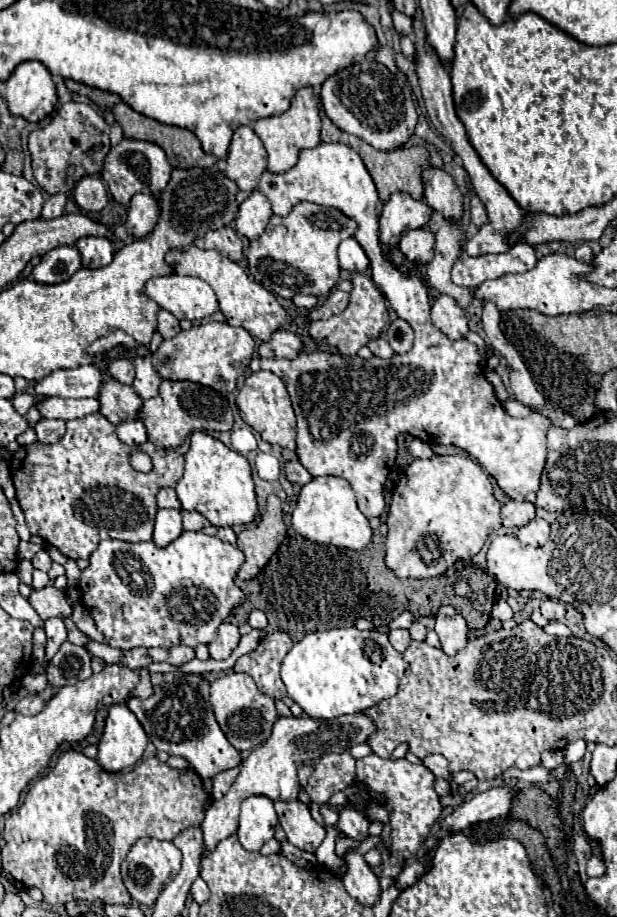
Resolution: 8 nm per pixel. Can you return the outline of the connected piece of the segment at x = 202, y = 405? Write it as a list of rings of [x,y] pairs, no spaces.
[[[164,380],[160,384],[160,394],[156,398],[144,400],[144,404],[140,408],[140,420],[146,426],[148,440],[154,446],[160,446],[160,448],[178,448],[186,440],[186,436],[196,432],[196,430],[202,430],[202,432],[224,432],[224,430],[230,430],[232,422],[234,422],[232,420],[232,410],[226,404],[222,394],[218,394],[212,388],[206,388],[202,384],[194,384],[194,382],[170,382],[170,380]]]

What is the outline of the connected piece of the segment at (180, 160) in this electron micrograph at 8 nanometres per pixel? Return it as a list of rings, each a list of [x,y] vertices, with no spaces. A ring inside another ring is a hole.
[[[120,102],[112,108],[112,114],[114,114],[114,120],[122,126],[124,130],[124,138],[132,138],[132,140],[144,140],[144,142],[152,142],[152,144],[158,144],[166,156],[168,156],[168,162],[172,168],[182,168],[182,170],[188,170],[188,168],[194,168],[194,162],[196,162],[196,168],[210,168],[216,158],[204,154],[198,138],[186,130],[186,128],[178,128],[178,126],[166,126],[166,124],[160,124],[152,118],[146,118],[144,114],[132,110],[128,104]],[[194,142],[196,142],[196,152],[194,152]]]

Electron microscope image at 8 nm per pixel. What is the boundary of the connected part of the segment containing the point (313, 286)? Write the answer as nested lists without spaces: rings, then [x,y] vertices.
[[[312,202],[296,204],[288,216],[270,218],[270,234],[250,242],[248,246],[248,272],[268,292],[282,298],[294,294],[326,296],[340,278],[336,248],[340,240],[354,236],[356,222],[336,208],[324,208]]]

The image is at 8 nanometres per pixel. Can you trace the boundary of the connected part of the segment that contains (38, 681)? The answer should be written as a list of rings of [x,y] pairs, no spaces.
[[[28,674],[28,676],[24,676],[24,680],[22,680],[22,686],[26,688],[26,690],[30,690],[30,692],[36,692],[36,694],[40,694],[46,686],[48,686],[48,680],[46,680],[46,674],[38,674],[38,676],[32,676],[32,674]]]

